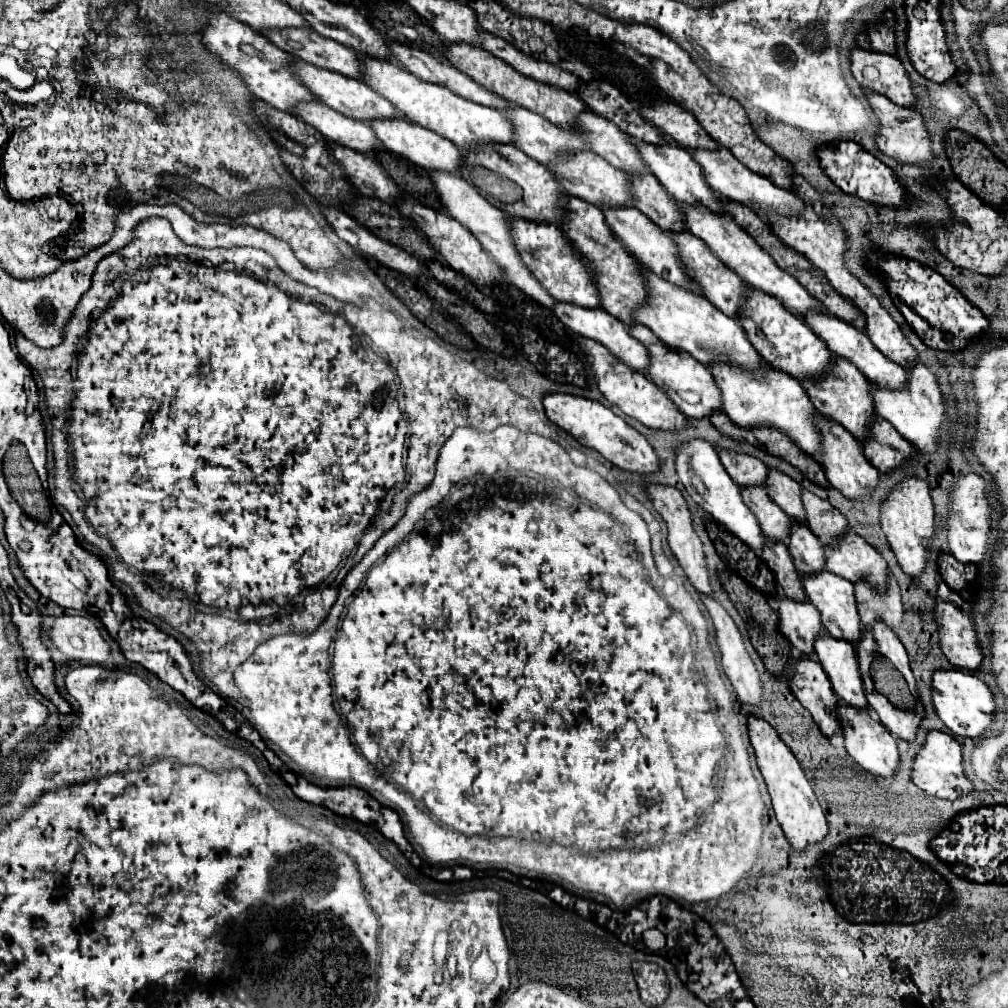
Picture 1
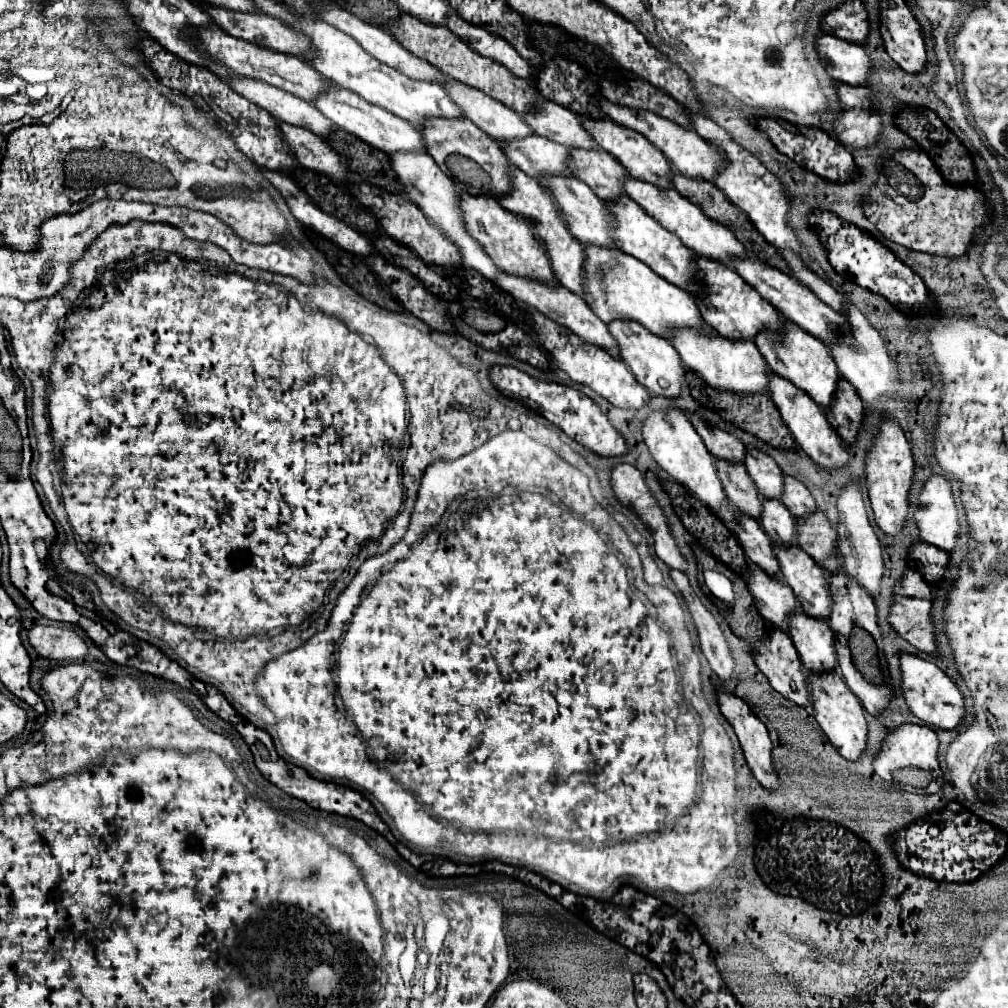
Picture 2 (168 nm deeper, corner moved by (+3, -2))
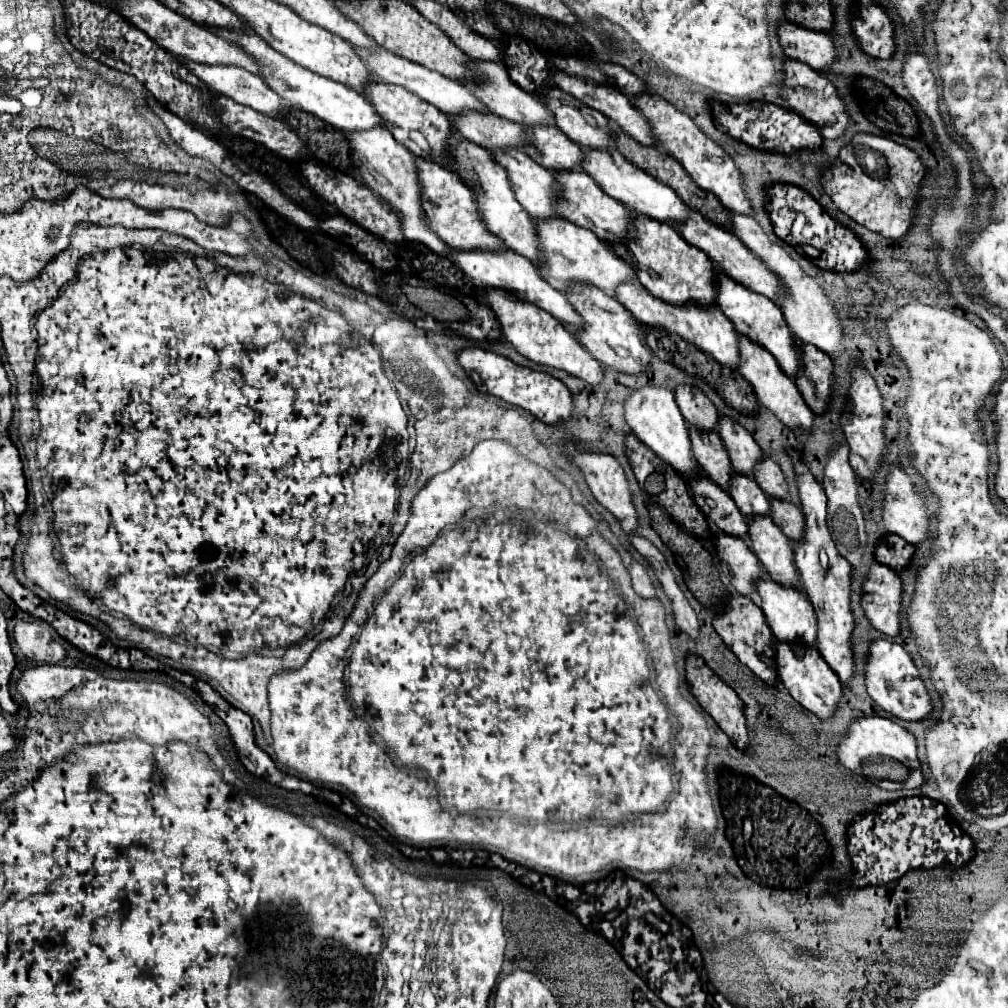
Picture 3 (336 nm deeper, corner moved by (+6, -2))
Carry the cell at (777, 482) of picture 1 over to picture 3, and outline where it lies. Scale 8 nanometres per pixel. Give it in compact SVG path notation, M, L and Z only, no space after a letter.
M730 416L718 418L718 434L728 450L732 468L740 474L752 476L752 468L762 458L762 450L754 438Z

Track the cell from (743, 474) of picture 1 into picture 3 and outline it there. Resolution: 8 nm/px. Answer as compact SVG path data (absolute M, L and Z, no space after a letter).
M678 386L674 390L676 404L688 424L700 426L702 430L714 430L718 422L718 412L714 404L696 386Z

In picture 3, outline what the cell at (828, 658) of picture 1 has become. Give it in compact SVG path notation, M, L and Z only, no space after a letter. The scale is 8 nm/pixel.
M758 578L756 582L756 592L760 594L762 600L762 612L766 618L766 624L770 626L772 634L776 636L776 640L782 642L802 642L808 646L816 644L816 616L812 610L812 604L808 602L808 596L804 592L800 592L798 588L788 588L788 586L780 586L778 582L772 582L770 578Z

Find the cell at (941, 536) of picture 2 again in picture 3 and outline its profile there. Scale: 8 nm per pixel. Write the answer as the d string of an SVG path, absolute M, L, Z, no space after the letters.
M892 464L884 482L884 498L882 498L882 520L884 528L892 534L898 534L910 544L918 544L926 540L926 508L922 498L916 494L910 478Z

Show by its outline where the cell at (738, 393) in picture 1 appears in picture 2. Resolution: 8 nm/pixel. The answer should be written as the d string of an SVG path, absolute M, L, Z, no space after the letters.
M683 330L683 334L675 334L673 346L679 350L685 366L715 390L733 392L739 396L769 392L771 374L755 342L731 342L723 336L707 338L705 334L695 334L695 330Z

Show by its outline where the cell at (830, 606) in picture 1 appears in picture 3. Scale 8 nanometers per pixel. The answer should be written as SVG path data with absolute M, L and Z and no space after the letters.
M752 516L748 520L748 538L752 552L760 558L768 576L784 586L802 588L796 566L792 564L792 542L778 530L770 516Z

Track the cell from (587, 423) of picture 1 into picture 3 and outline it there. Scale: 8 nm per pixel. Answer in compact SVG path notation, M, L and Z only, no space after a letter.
M464 348L456 352L456 362L464 368L466 376L476 384L478 390L498 396L508 404L520 406L532 412L536 418L540 418L546 424L556 424L570 418L572 398L568 394L568 388L550 374L536 372L526 366L518 366L504 356L490 350L482 350L482 348Z

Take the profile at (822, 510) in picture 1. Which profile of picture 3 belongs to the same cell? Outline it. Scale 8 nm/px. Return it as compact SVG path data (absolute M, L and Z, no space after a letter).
M762 458L762 460L754 466L752 474L754 474L754 480L758 482L758 486L760 486L768 496L786 500L786 496L788 496L788 484L786 484L786 480L784 480L784 476L782 476L780 466L778 466L774 460Z

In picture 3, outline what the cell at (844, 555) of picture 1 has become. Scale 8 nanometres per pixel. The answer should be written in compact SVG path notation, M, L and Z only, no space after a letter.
M770 498L770 516L790 540L800 540L804 536L804 516L800 514L798 506Z

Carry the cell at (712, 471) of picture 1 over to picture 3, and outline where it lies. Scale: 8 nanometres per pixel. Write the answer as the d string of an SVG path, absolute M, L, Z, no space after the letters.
M642 386L638 390L632 390L632 394L624 402L624 416L626 416L626 424L636 434L636 438L644 442L654 454L658 454L658 458L668 462L676 472L680 472L686 480L702 474L700 466L692 458L692 446L688 438L686 420L682 418L670 388Z

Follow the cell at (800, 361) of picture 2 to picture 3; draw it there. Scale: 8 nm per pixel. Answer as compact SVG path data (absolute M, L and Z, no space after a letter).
M716 270L716 272L718 272L716 274L716 306L724 312L724 316L734 324L734 328L740 334L748 336L750 340L756 340L762 348L766 348L776 358L776 362L788 376L794 376L802 368L802 358L798 348L792 344L794 338L792 338L792 332L788 330L788 324L784 322L780 308L770 298L756 294L748 290L746 286L738 284L736 280L728 278L722 270Z

